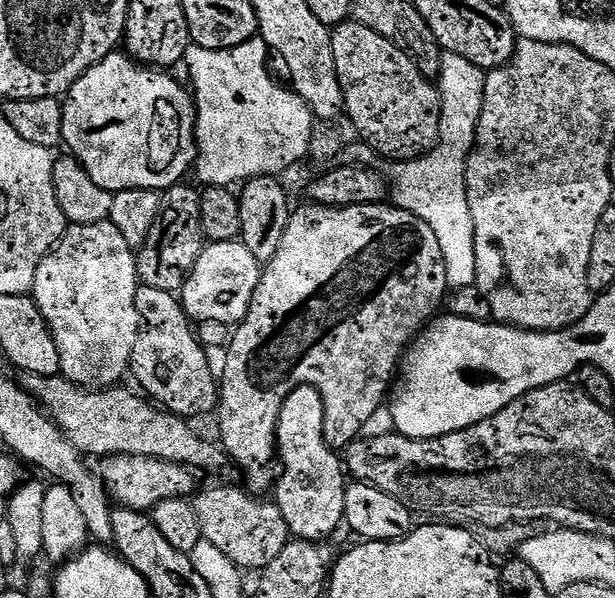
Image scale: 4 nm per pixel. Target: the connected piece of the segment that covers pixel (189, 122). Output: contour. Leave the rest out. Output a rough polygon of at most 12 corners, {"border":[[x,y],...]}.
{"border":[[123,52],[80,76],[63,140],[100,188],[192,173],[192,91]]}

